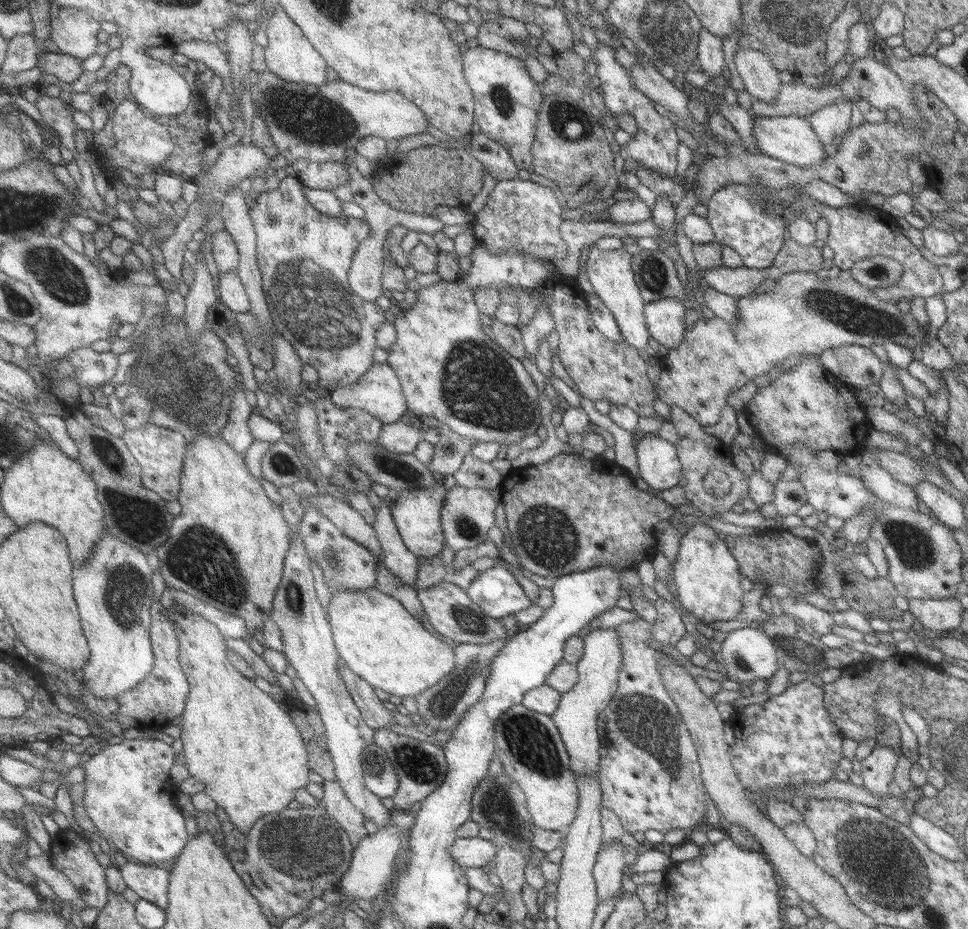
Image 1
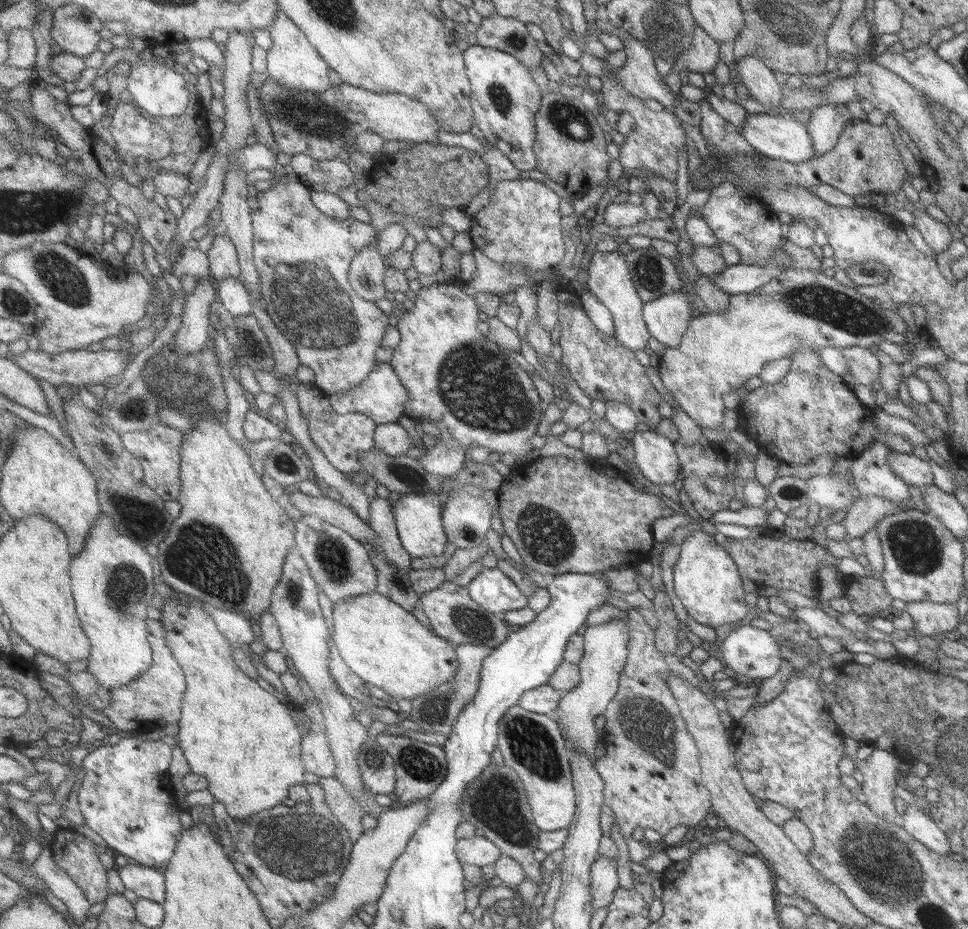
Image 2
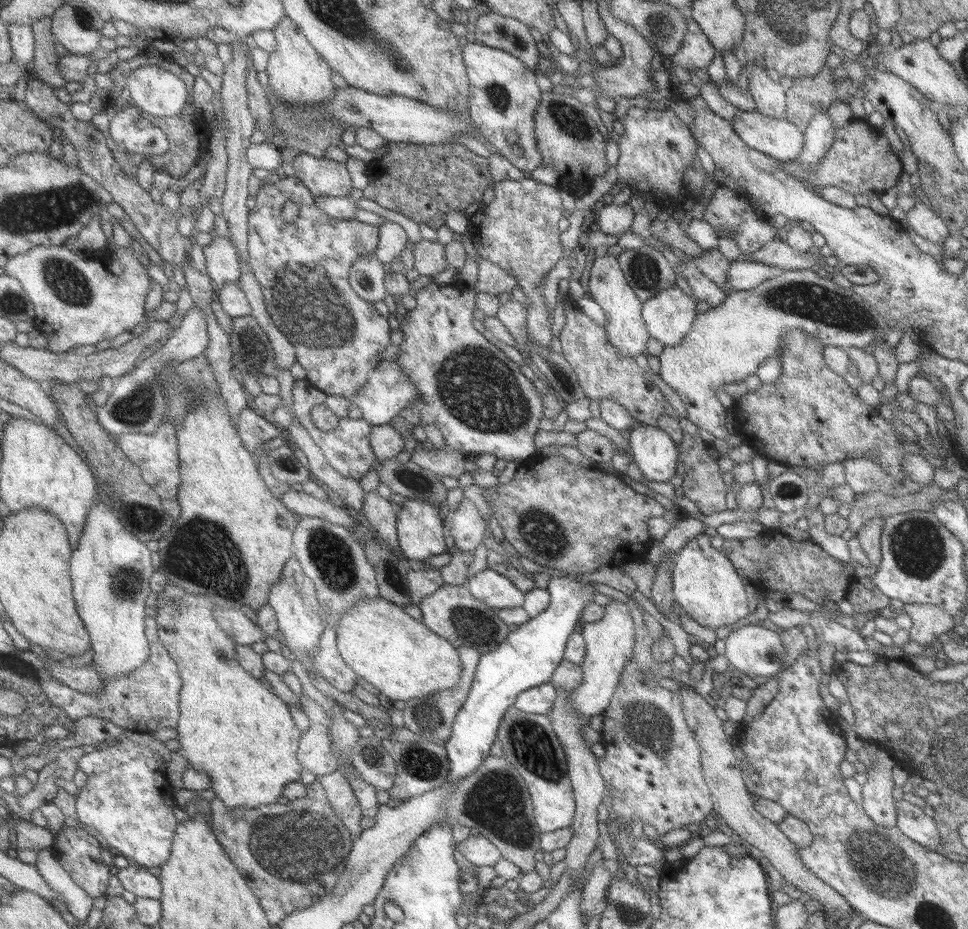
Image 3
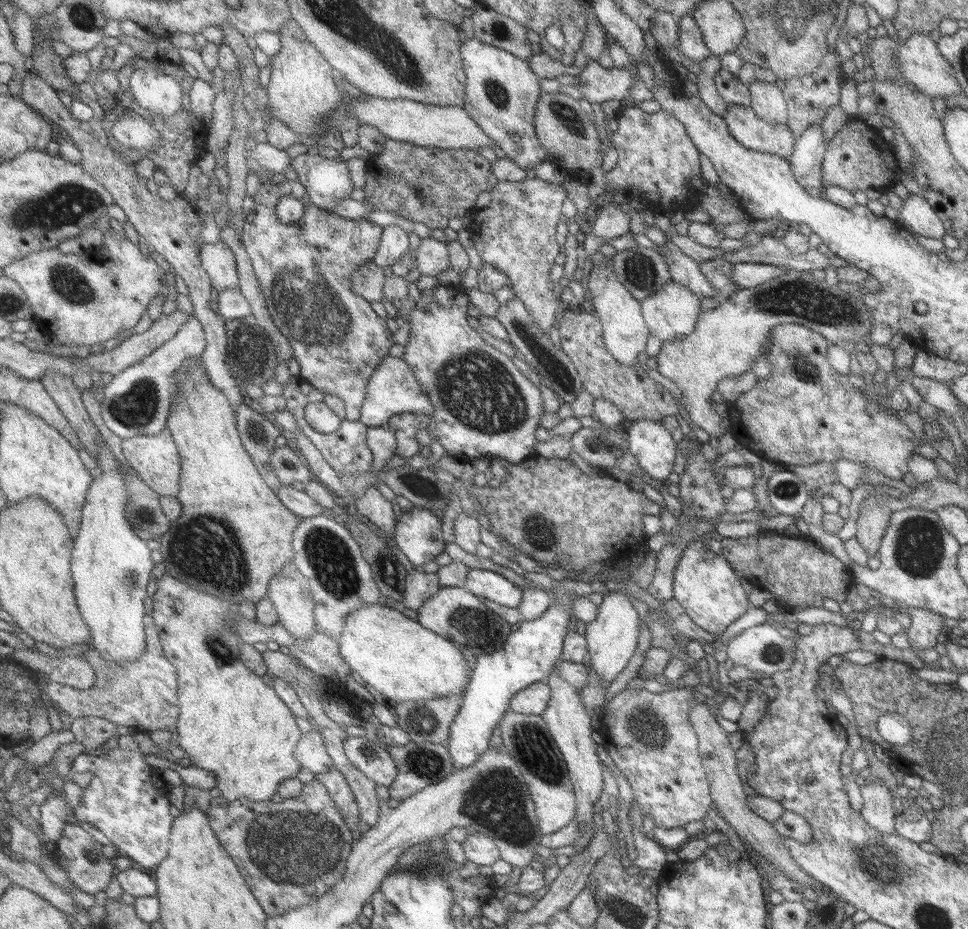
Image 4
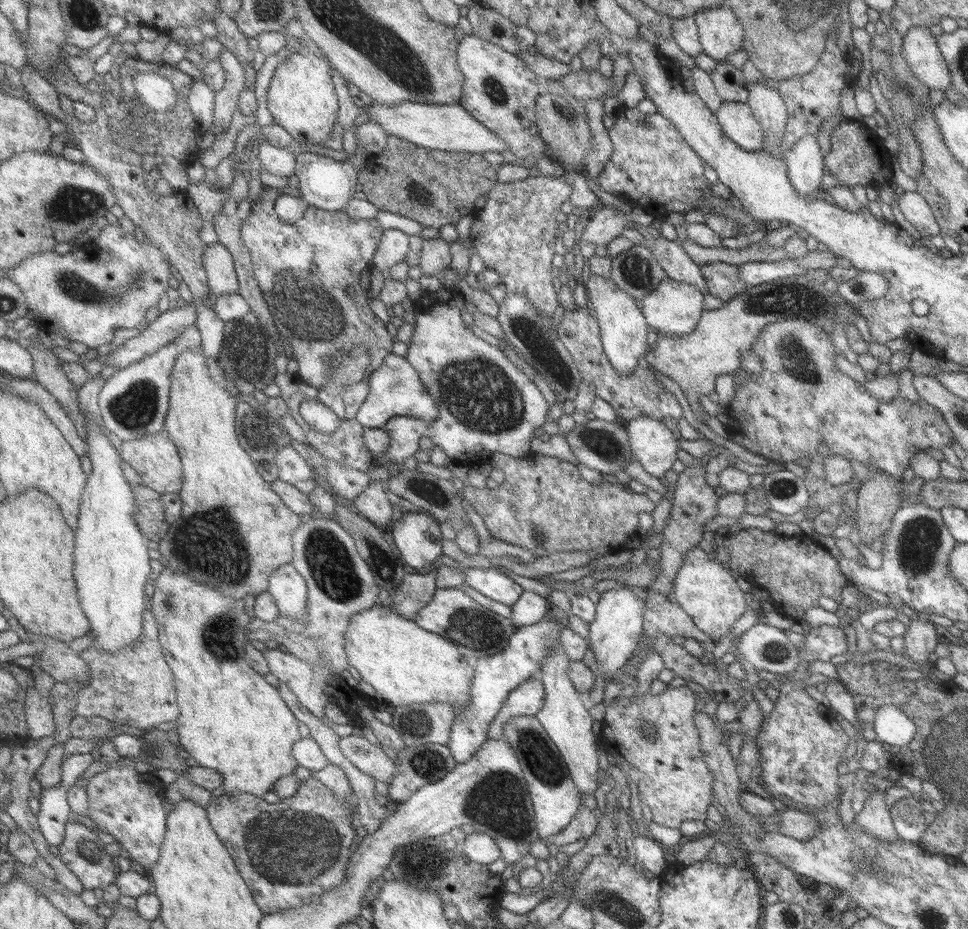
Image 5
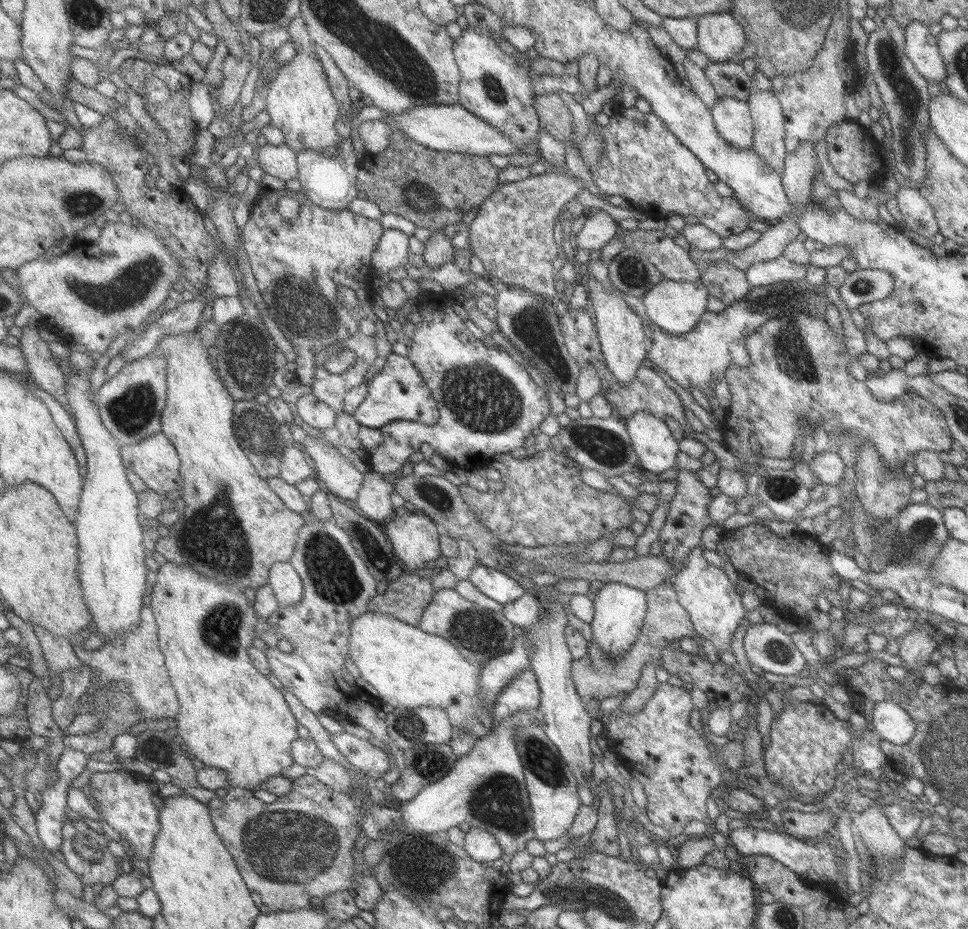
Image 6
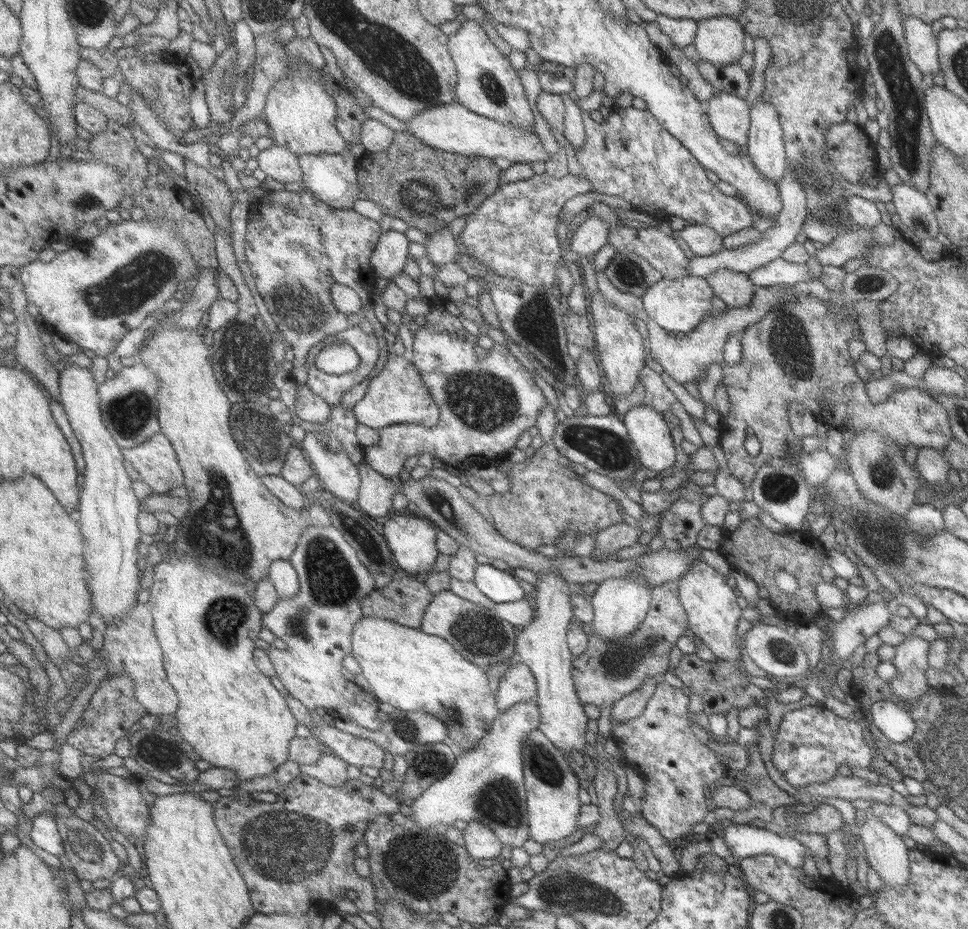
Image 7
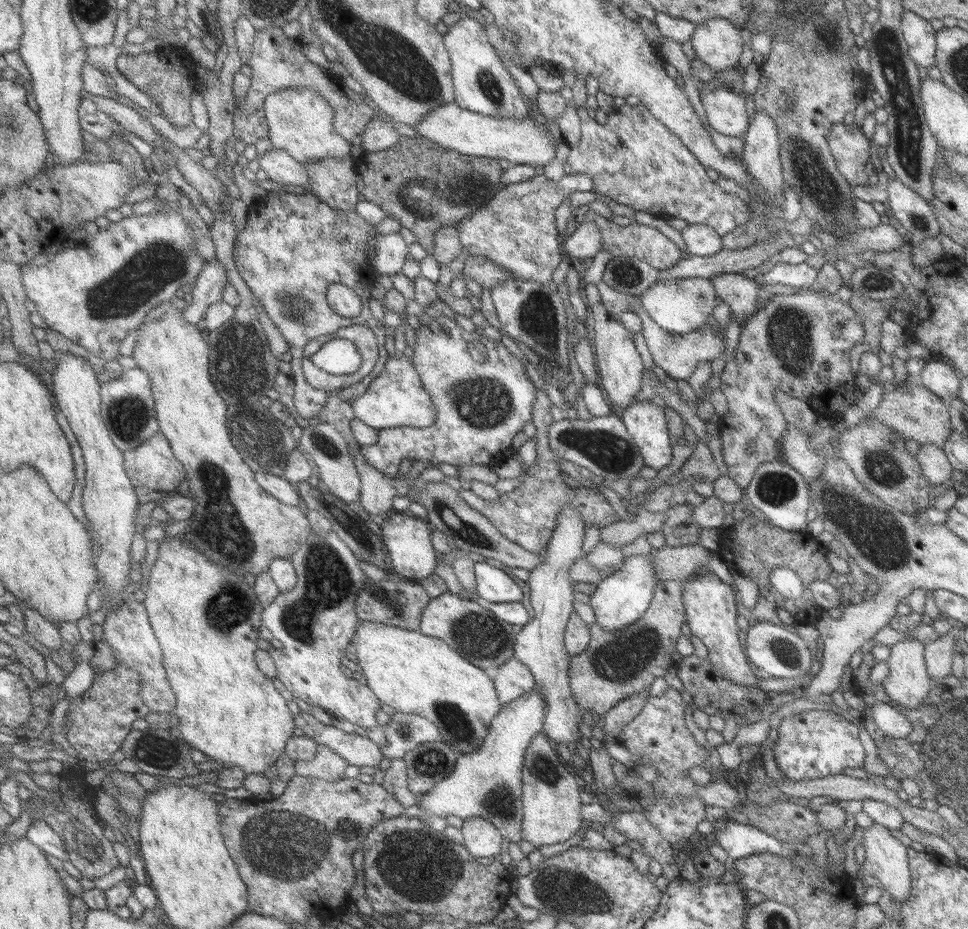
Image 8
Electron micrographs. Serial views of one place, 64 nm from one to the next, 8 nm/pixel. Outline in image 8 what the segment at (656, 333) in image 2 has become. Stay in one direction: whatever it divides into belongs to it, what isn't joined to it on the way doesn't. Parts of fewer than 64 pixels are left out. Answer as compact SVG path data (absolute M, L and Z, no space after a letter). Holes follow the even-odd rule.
M675 278L667 282L655 282L639 296L641 308L649 318L663 330L674 334L687 334L696 331L709 318L715 307L715 292L709 279Z

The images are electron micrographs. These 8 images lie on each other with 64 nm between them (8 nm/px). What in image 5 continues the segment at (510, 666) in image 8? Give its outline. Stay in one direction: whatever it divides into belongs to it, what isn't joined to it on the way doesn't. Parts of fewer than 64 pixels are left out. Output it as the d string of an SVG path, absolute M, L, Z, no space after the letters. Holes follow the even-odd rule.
M537 678L527 679L523 685L518 685L517 689L503 701L503 706L499 709L499 714L487 728L488 739L501 739L502 728L511 718L519 716L535 717L542 709L543 686Z

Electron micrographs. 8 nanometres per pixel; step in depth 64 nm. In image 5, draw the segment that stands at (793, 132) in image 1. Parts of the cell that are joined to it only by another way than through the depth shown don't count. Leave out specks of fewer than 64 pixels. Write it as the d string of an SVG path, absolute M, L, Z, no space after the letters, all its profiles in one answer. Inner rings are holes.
M722 101L714 115L723 134L739 148L746 151L759 151L764 148L766 138L747 104Z

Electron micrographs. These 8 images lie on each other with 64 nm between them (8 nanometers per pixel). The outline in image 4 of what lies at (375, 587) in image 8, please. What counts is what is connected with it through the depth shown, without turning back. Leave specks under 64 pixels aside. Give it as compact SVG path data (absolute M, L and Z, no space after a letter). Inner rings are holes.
M416 569L406 578L406 591L401 603L411 610L418 611L442 587L438 573L424 573Z

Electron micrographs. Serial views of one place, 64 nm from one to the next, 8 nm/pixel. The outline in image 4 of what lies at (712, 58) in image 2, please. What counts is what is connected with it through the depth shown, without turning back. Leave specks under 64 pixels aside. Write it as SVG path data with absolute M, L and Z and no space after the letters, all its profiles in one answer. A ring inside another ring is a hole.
M691 15L677 18L679 54L689 62L701 62L710 55L709 49L703 44L700 30Z

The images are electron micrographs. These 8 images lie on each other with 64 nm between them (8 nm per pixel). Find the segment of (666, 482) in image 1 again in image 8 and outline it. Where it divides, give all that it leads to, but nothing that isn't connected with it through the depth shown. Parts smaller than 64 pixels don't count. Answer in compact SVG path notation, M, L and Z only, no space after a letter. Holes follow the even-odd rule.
M647 400L632 402L619 417L627 434L637 445L644 466L658 471L671 462L671 451L675 447L669 443L668 428L661 408Z

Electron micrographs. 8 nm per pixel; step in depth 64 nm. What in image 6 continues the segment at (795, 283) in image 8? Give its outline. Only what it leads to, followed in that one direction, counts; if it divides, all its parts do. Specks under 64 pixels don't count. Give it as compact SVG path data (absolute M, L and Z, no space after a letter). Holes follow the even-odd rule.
M782 255L767 262L755 262L747 266L744 272L745 281L750 287L761 287L775 284L775 282L795 282L804 280L806 268L792 263Z

